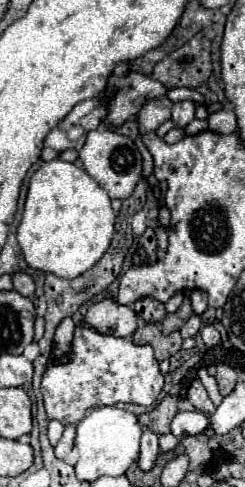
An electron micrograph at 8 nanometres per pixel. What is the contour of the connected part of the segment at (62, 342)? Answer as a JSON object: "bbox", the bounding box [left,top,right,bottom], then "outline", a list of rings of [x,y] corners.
{"bbox":[54,318,74,360],"outline":[[[64,318],[58,324],[58,328],[56,328],[56,336],[54,336],[54,342],[56,342],[54,356],[66,360],[64,354],[68,352],[68,342],[72,342],[72,334],[74,334],[74,322],[72,322],[72,318]]]}

